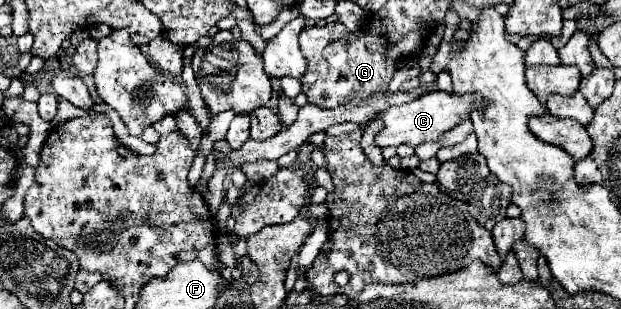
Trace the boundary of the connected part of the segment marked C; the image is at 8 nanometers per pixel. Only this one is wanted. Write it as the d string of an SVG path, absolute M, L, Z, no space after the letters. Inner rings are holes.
M428 92L408 104L402 106L390 106L388 110L380 112L384 118L384 128L376 134L376 146L386 148L386 146L400 146L400 144L410 144L418 146L424 142L438 142L438 138L452 130L456 124L462 120L470 118L470 112L474 108L486 106L486 100L482 96L458 96L458 94L448 94L448 92Z

